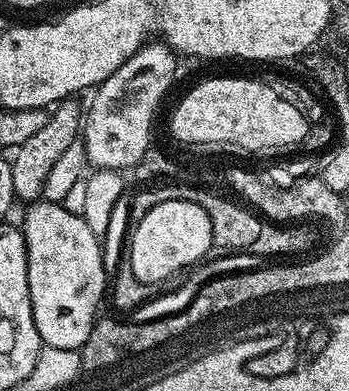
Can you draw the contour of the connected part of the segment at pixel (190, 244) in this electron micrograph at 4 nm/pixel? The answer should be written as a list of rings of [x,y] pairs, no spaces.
[[[180,197],[161,200],[146,216],[142,224],[131,227],[132,243],[126,250],[134,275],[144,282],[162,281],[178,275],[179,270],[192,268],[192,258],[204,258],[206,248],[212,243],[210,216],[198,205],[183,203]]]

